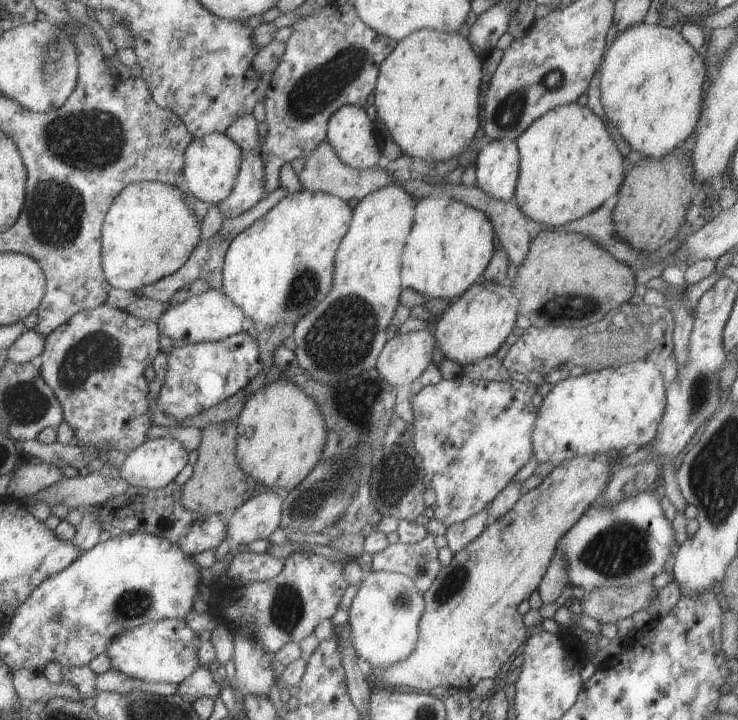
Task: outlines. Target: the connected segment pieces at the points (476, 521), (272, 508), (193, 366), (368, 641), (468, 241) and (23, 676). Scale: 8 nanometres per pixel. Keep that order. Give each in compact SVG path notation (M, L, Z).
M481 510L481 512L477 512L477 514L457 524L451 524L444 533L446 546L449 547L452 553L465 548L469 542L473 542L485 530L485 526L489 521L487 511Z
M276 490L254 494L227 516L226 541L232 549L273 533L281 520L282 495Z
M243 330L218 341L197 344L191 344L187 340L171 342L171 350L166 355L167 371L163 376L163 386L156 396L156 408L176 421L215 406L245 388L249 380L263 370L256 338Z
M369 571L361 581L359 589L348 608L349 642L357 658L365 660L371 668L387 668L403 658L407 658L417 642L419 620L423 614L423 594L408 576L387 571Z
M425 196L416 199L413 208L412 225L403 247L401 286L402 288L413 288L415 292L421 292L421 296L427 298L457 298L471 285L476 284L487 264L493 256L494 230L492 224L484 212L477 210L447 197Z
M17 669L12 671L12 683L17 696L28 702L35 700L47 701L53 696L61 698L71 698L75 702L91 704L88 700L83 700L77 692L77 688L69 682L59 681L57 684L49 682L43 673L36 673L27 669Z

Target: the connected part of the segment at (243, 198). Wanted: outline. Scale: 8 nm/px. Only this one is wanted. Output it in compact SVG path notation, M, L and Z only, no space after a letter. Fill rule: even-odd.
M259 150L241 151L239 172L235 176L233 188L223 202L217 202L217 210L224 218L235 218L249 210L263 198L265 170Z

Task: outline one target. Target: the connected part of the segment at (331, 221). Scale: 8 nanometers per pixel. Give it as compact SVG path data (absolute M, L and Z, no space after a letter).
M303 188L287 194L231 239L223 261L220 292L259 329L277 324L293 327L327 296L334 256L352 216L347 201L337 196Z

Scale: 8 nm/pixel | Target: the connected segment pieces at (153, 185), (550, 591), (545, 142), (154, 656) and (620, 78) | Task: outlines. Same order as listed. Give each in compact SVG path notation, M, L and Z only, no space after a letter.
M159 181L131 183L113 199L101 224L101 268L107 284L140 291L187 262L201 236L201 222L185 204L185 193Z
M555 551L551 562L549 562L549 568L547 568L545 576L541 578L536 590L539 593L541 604L543 606L551 603L555 604L555 600L568 583L567 562L563 560L563 556L559 556Z
M576 102L557 106L549 109L545 114L537 117L533 122L514 140L519 154L519 174L517 184L514 192L514 200L518 208L523 212L527 219L539 224L545 224L545 226L557 227L563 226L573 220L583 218L585 214L597 210L607 198L610 196L616 196L619 192L619 187L622 186L622 180L624 179L625 161L623 156L617 150L615 142L609 133L606 131L605 125L602 122L602 117L593 114L589 106L582 107Z
M163 619L147 621L115 636L105 654L109 658L110 668L127 678L177 685L200 665L197 649L201 643L198 634L184 620Z
M643 21L625 28L623 32L616 32L613 42L603 54L599 78L604 118L611 122L631 150L639 152L641 157L661 160L671 150L681 148L694 132L706 87L706 63L674 28L662 27L658 23L646 24Z

